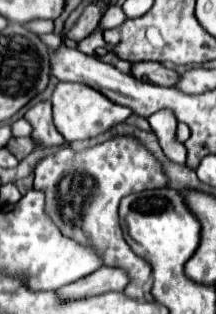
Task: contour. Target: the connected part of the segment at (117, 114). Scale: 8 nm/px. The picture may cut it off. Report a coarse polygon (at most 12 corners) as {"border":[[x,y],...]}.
{"border":[[59,82],[55,128],[65,142],[95,138],[131,116],[97,90]]}

